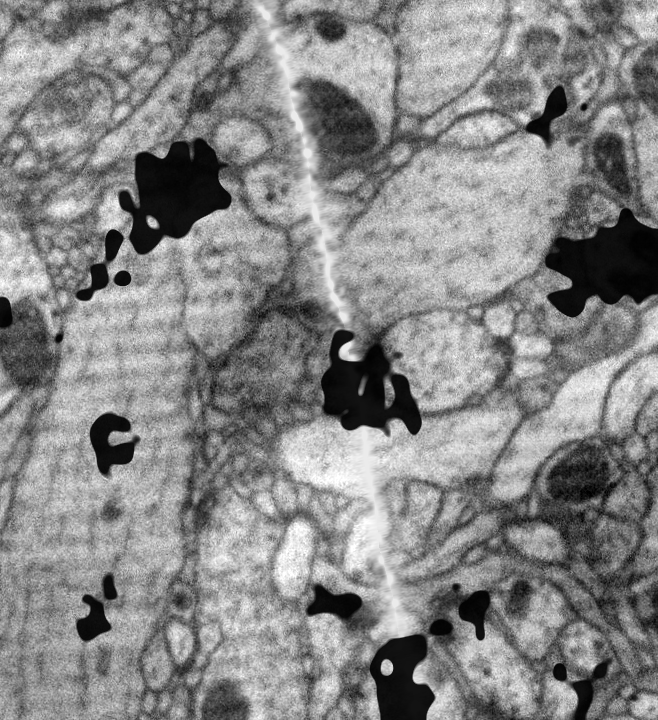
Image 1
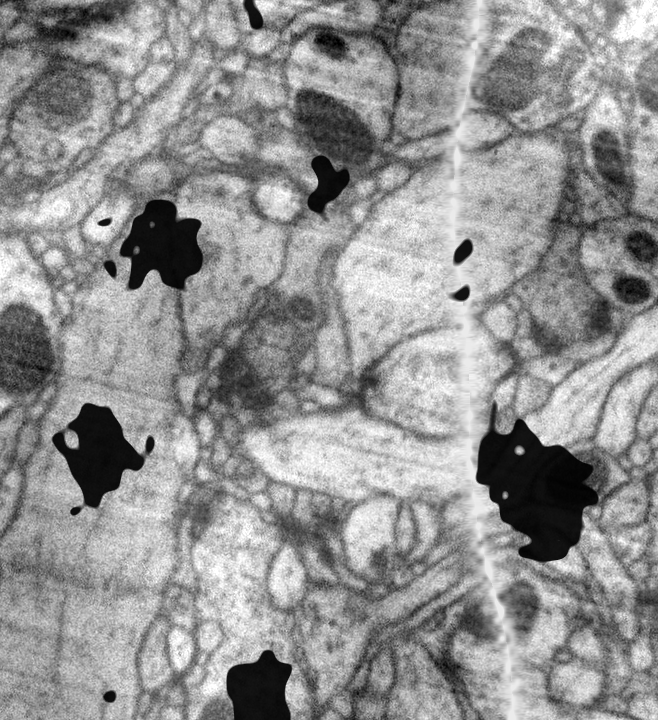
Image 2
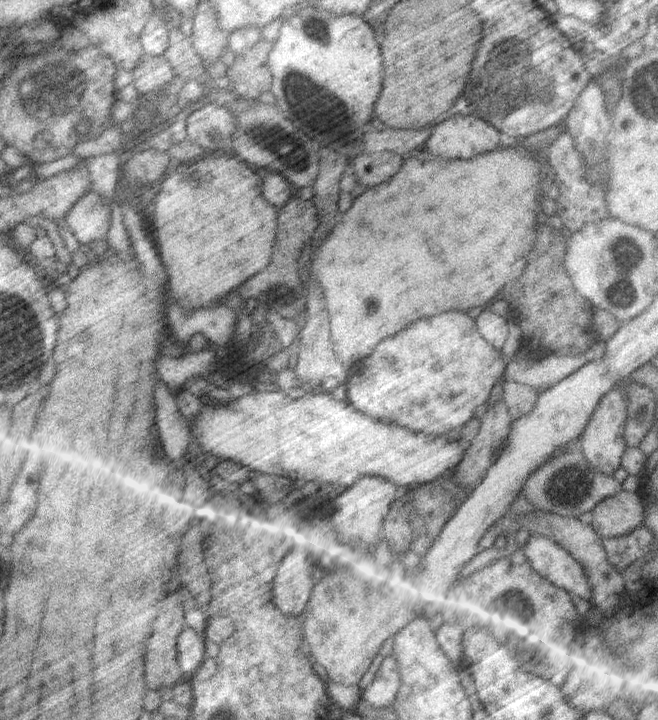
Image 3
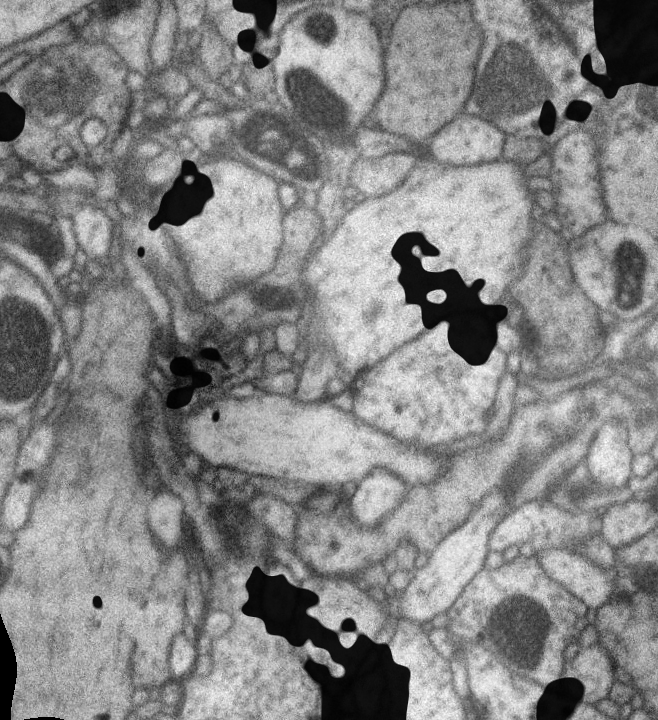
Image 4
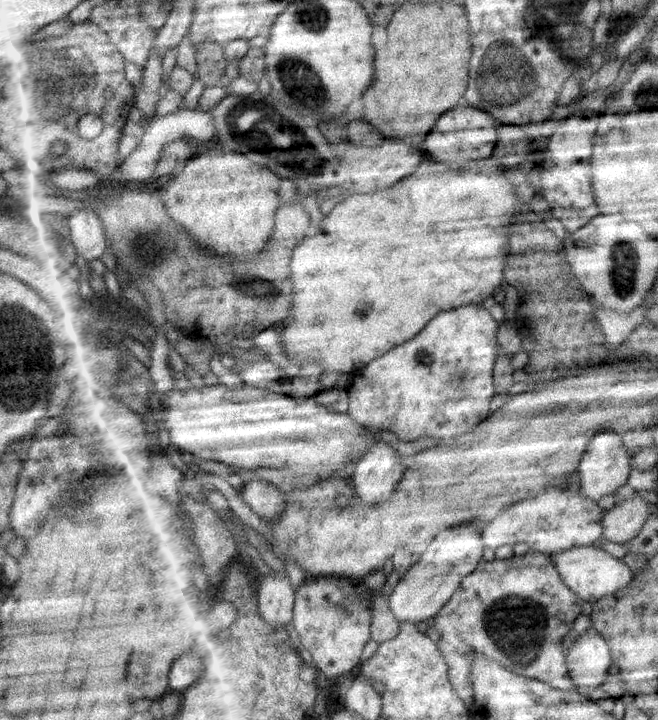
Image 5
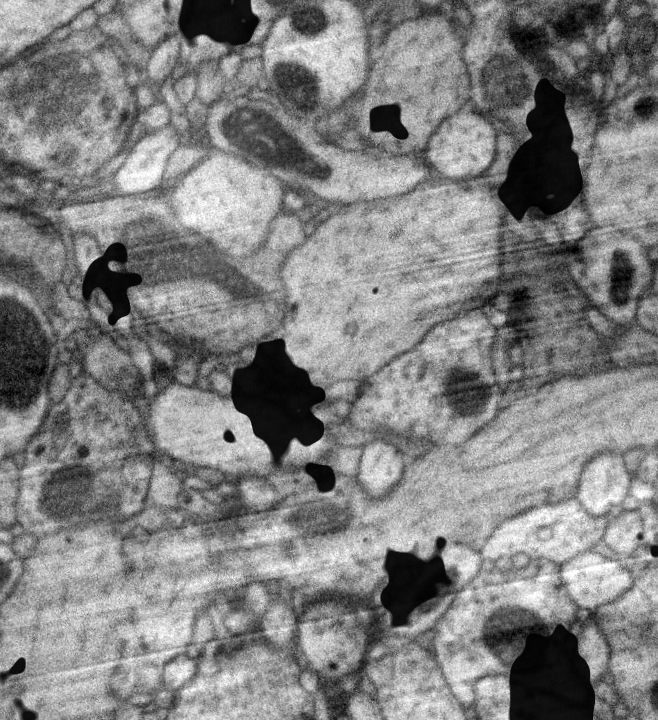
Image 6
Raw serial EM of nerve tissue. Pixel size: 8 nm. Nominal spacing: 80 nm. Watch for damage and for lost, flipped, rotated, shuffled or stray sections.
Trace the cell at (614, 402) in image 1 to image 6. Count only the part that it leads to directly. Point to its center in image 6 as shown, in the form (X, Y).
(605, 480)

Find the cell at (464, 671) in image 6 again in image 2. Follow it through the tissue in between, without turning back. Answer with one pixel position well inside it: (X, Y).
(534, 615)

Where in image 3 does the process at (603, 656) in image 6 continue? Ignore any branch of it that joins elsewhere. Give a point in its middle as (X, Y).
(593, 685)

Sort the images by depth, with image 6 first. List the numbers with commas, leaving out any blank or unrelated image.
6, 5, 4, 3, 2, 1

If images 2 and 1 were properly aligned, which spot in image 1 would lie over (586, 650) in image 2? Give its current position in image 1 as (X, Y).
(584, 650)

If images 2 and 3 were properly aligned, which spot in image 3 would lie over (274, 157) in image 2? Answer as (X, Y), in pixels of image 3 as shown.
(265, 145)

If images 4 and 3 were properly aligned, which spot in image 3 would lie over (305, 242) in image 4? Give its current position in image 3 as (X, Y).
(296, 239)

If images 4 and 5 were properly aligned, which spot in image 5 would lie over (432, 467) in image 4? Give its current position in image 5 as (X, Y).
(430, 460)

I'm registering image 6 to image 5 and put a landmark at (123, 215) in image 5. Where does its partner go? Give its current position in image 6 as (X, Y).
(125, 222)

